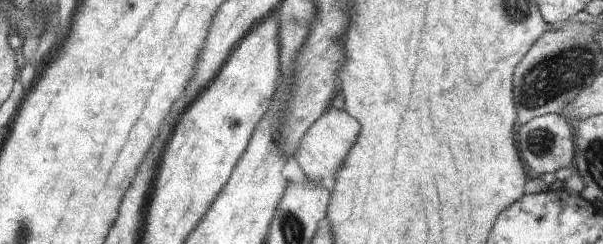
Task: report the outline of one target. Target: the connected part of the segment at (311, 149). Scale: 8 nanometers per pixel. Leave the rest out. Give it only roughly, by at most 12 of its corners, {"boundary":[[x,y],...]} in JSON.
{"boundary":[[332,106],[294,155],[307,180],[333,178],[359,122]]}

